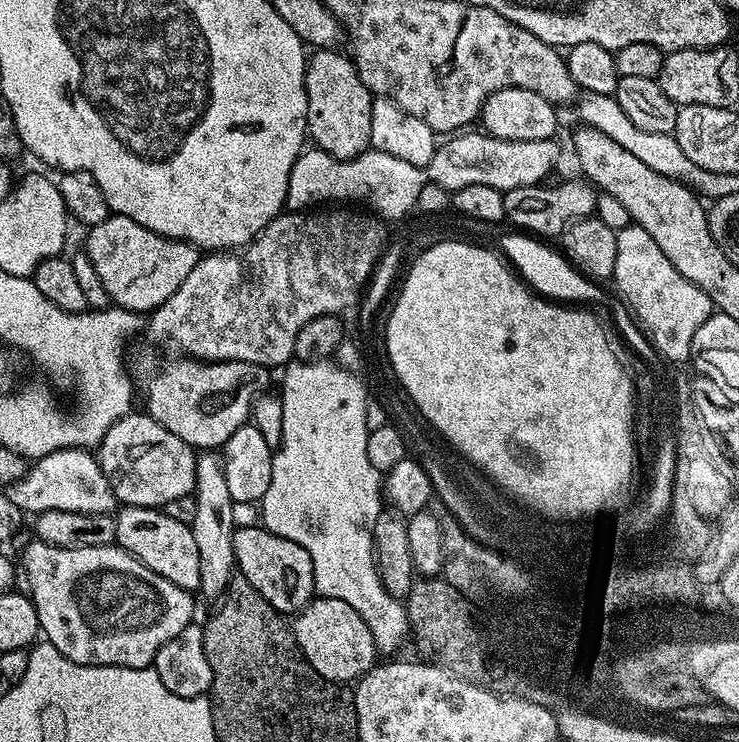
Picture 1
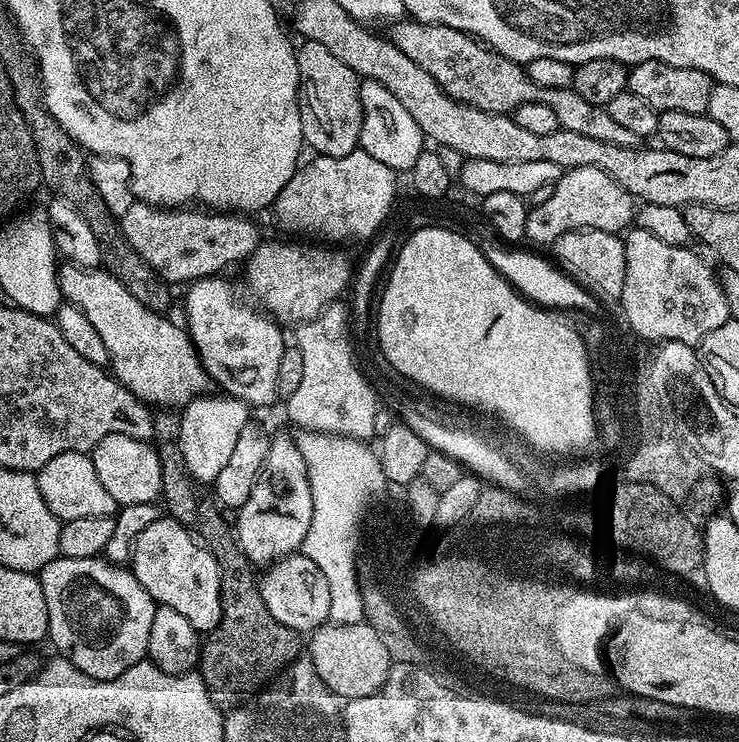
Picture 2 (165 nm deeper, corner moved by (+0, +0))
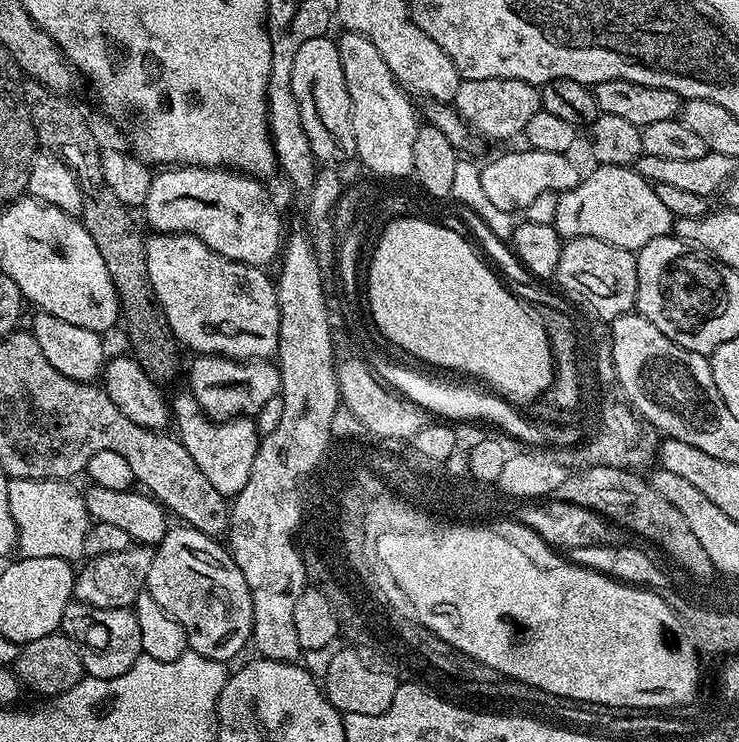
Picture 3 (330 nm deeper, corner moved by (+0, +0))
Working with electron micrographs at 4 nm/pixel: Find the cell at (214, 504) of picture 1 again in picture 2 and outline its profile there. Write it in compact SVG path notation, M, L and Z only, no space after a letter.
M212 395L193 398L189 404L183 405L179 413L178 442L182 450L182 462L186 462L186 470L200 486L215 485L218 474L222 474L226 462L230 462L230 454L234 454L234 446L238 446L238 434L242 434L242 430L250 422L249 405L237 396Z

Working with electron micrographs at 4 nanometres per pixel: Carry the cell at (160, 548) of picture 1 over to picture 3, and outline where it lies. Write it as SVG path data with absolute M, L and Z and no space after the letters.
M169 527L168 533L155 545L146 591L154 598L154 602L158 602L158 606L162 606L162 610L166 610L166 614L173 616L183 626L188 635L189 649L200 656L229 662L228 660L234 659L244 647L249 647L252 638L250 586L246 586L242 570L238 570L238 566L232 561L232 553L219 539L207 536L196 528Z

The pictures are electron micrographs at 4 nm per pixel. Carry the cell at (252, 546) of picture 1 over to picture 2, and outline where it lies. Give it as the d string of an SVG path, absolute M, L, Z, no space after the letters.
M289 554L265 567L263 572L258 580L262 602L266 602L266 610L270 610L270 614L274 614L282 626L290 626L290 630L298 634L311 634L323 624L329 623L330 585L326 582L326 574L318 570L311 558L303 554Z

